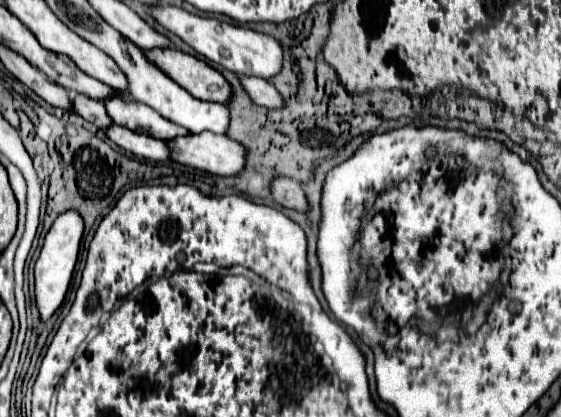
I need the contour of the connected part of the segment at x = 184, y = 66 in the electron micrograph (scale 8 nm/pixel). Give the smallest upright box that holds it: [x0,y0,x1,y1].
[143,47,231,103]

